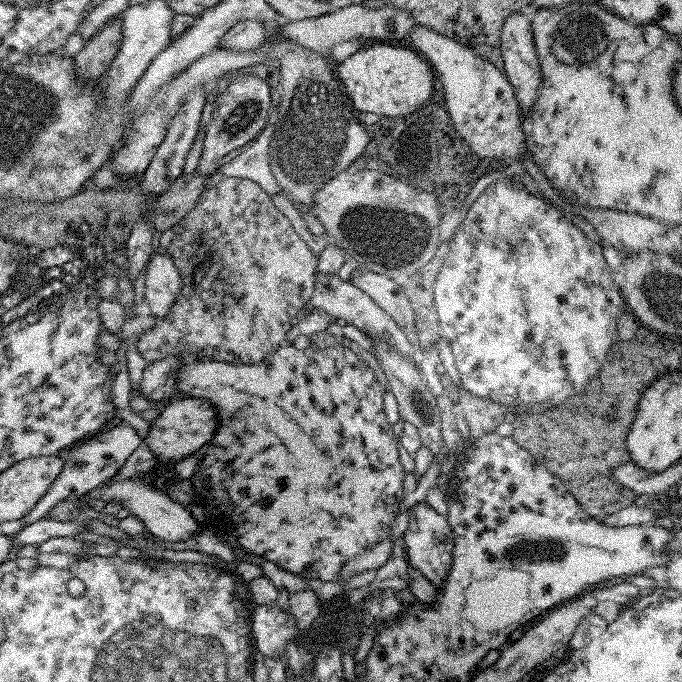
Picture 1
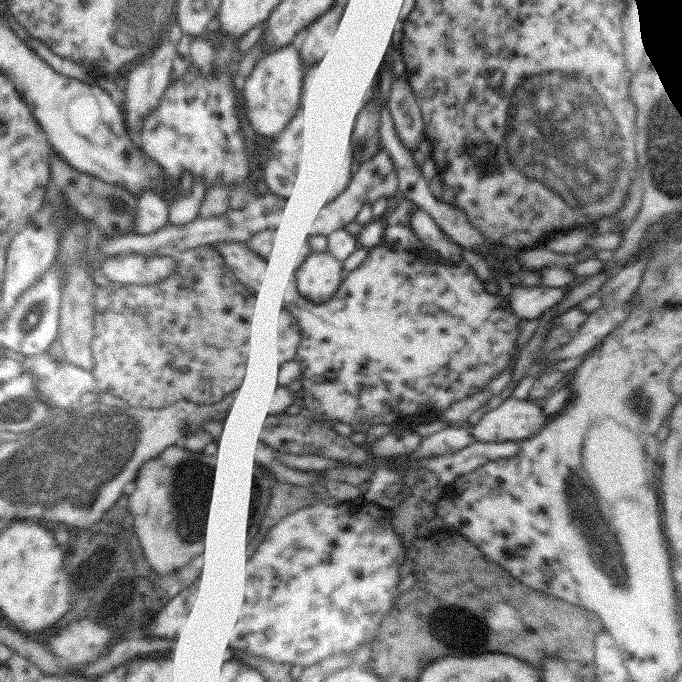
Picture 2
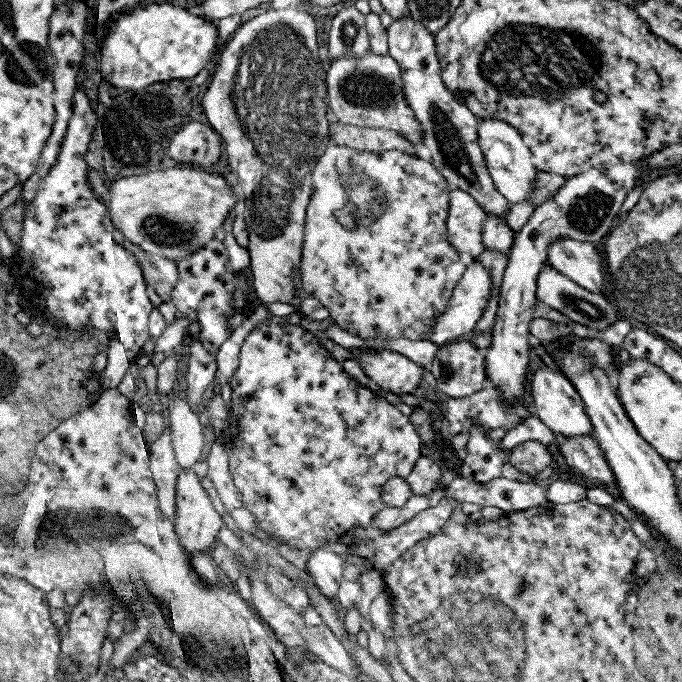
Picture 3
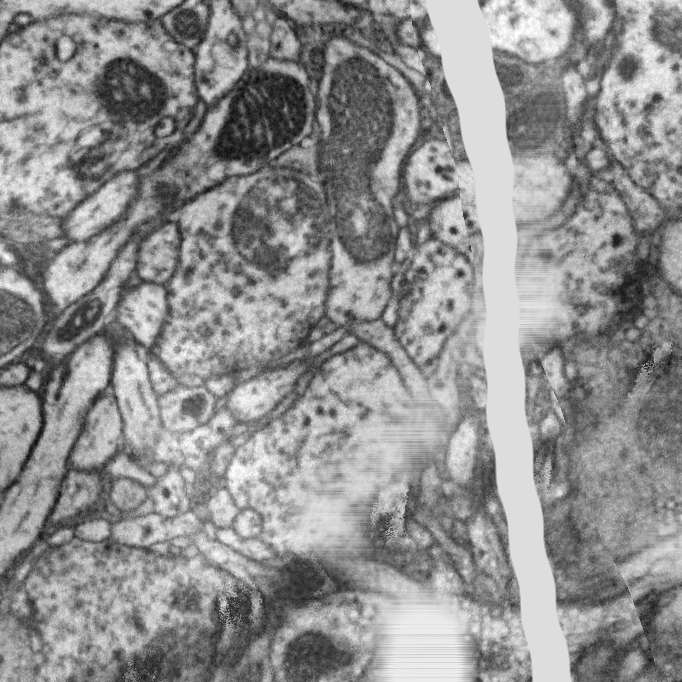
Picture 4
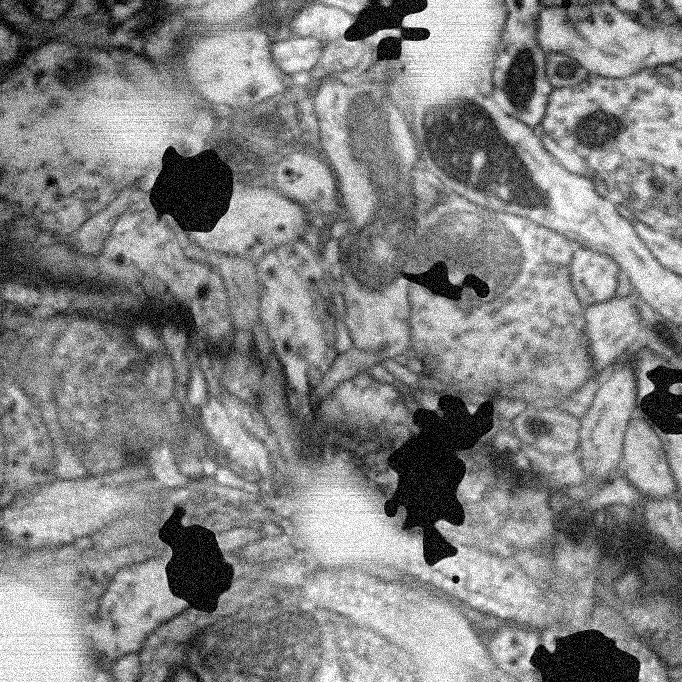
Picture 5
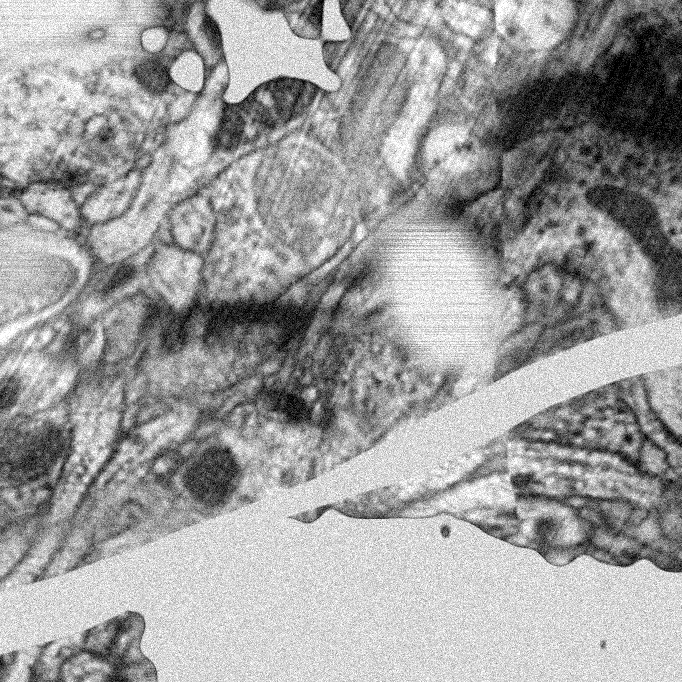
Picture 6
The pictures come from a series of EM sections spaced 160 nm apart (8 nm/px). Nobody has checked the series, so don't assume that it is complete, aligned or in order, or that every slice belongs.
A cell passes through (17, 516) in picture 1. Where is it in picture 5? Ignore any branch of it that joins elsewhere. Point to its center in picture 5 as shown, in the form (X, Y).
(646, 465)

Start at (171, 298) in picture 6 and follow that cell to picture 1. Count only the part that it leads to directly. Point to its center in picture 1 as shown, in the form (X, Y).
(309, 467)

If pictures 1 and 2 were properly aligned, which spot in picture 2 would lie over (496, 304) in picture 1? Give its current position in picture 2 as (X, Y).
(314, 561)

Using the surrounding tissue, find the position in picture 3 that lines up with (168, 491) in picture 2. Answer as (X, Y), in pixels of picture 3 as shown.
(208, 195)

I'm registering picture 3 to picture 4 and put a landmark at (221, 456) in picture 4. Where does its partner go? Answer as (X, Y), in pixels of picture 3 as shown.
(418, 426)

